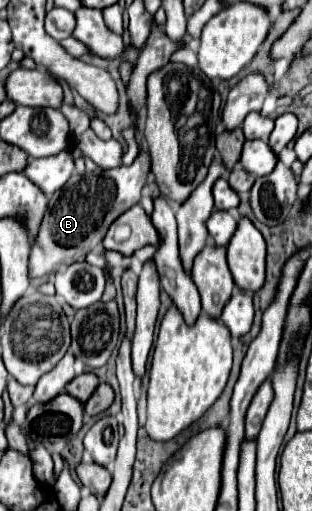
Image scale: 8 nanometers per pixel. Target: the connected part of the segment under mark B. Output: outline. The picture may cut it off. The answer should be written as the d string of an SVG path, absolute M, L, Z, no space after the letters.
M141 152L141 154L135 158L135 162L133 162L131 166L119 166L119 168L113 168L113 170L95 170L95 172L87 172L85 176L81 176L81 178L77 178L77 180L75 180L75 174L73 174L73 178L71 178L61 190L57 190L57 192L49 198L49 204L47 204L47 216L43 216L43 226L39 226L39 236L35 236L33 246L31 246L31 256L29 256L29 276L31 276L31 278L43 278L43 276L55 274L59 268L65 268L65 266L69 266L69 264L73 264L73 262L83 262L85 256L87 256L93 248L97 248L97 246L101 244L101 240L103 240L105 232L109 230L109 226L111 226L123 212L127 212L127 208L139 204L139 200L141 200L141 190L143 190L145 184L147 184L149 166L151 166L151 164L149 164L149 156L147 156L145 152Z

